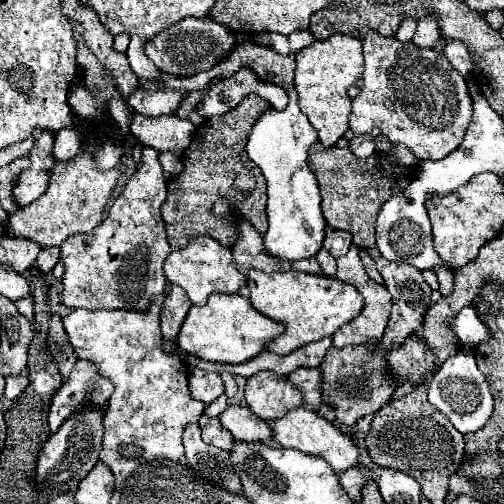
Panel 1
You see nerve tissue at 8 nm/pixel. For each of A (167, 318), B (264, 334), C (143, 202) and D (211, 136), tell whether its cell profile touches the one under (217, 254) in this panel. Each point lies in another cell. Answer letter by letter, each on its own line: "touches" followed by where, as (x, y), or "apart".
A: touches (184, 291)
B: touches (215, 292)
C: touches (163, 268)
D: touches (204, 235)

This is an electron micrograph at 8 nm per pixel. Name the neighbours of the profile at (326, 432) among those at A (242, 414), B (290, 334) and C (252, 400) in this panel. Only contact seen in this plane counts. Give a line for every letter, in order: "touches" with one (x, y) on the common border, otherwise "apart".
A: touches (272, 431)
B: apart
C: touches (287, 412)

